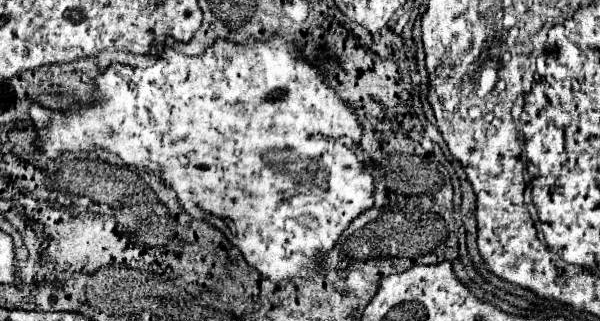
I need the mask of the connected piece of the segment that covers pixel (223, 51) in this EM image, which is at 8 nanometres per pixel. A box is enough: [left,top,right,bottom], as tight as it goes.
[30,34,376,282]

